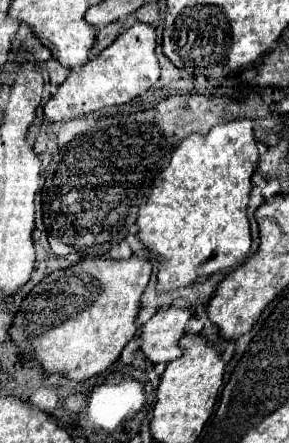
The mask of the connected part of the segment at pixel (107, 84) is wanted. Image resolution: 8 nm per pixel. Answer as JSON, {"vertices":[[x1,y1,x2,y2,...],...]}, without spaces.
{"vertices":[[135,22,129,30,121,32,111,46,107,46,97,58,89,60,79,72,71,72,69,78,59,86,57,94,49,98,43,106,45,120,41,130,47,130,57,120,77,118,89,112,97,112,105,106,125,104,135,96,149,90,159,78,159,62,155,56,155,28,145,26,143,22]]}

